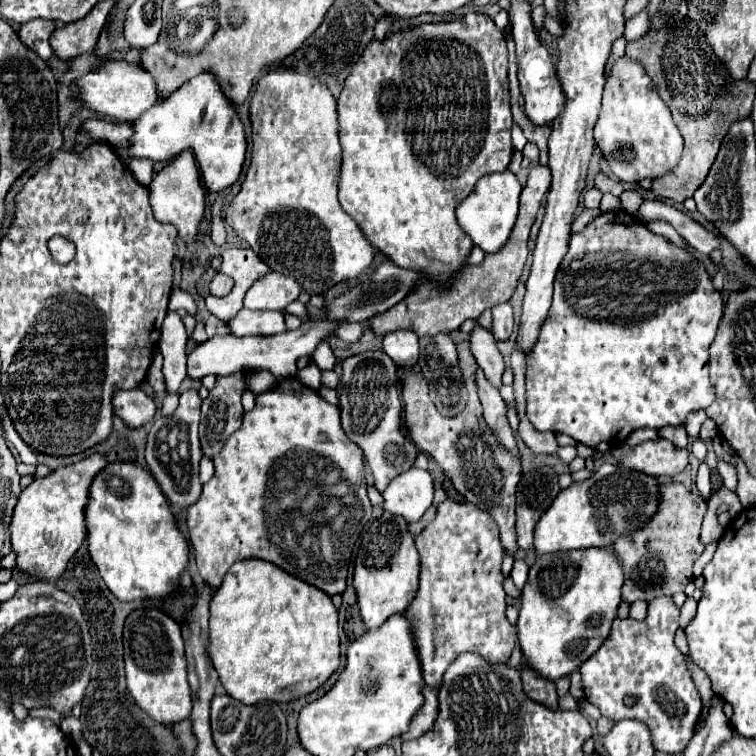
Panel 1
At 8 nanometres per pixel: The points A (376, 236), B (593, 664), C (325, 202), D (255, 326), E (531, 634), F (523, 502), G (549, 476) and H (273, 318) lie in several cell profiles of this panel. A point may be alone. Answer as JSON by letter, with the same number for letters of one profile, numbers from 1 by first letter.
{"A":1,"B":2,"C":3,"D":4,"E":5,"F":6,"G":6,"H":4}

